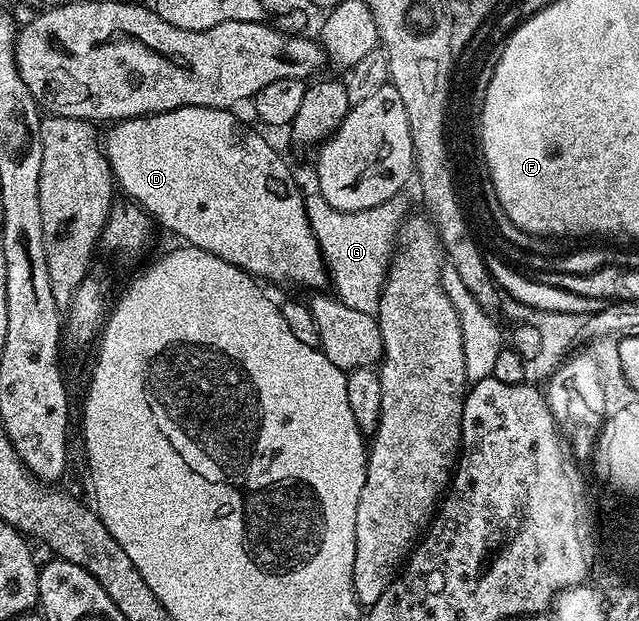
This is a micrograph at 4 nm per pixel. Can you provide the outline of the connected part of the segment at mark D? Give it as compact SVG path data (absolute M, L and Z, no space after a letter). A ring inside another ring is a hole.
M180 107L179 109L164 111L158 115L147 115L140 119L122 119L114 122L106 130L110 130L106 135L104 132L103 146L109 167L113 170L116 186L120 190L122 187L129 194L126 196L138 207L148 212L151 219L155 220L160 226L162 223L167 230L174 231L181 238L178 240L184 241L190 247L198 247L207 253L215 253L215 257L235 265L240 271L246 271L248 275L252 275L266 284L286 283L289 287L324 288L321 286L326 286L330 282L329 272L326 270L326 261L321 255L319 241L316 240L315 233L312 232L312 227L308 221L303 191L300 191L293 184L293 175L289 172L284 157L259 132L252 131L245 123L240 123L233 114L232 110L223 107Z

